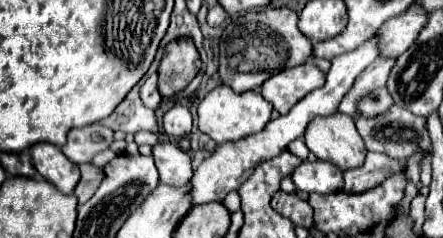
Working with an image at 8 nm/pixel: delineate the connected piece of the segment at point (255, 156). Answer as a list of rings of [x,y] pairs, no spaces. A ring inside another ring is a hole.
[[[369,38],[367,42],[363,42],[359,48],[355,48],[353,52],[349,54],[343,54],[343,56],[337,56],[333,62],[331,62],[331,70],[327,74],[327,82],[313,90],[311,94],[307,94],[301,102],[297,102],[289,114],[285,116],[279,116],[277,120],[271,120],[261,132],[253,134],[253,136],[247,136],[247,138],[241,138],[237,142],[227,142],[223,146],[217,146],[215,152],[205,158],[201,162],[201,166],[197,168],[197,172],[193,174],[191,178],[191,190],[189,190],[189,196],[191,196],[191,204],[193,206],[199,206],[199,204],[207,204],[207,202],[221,202],[231,190],[239,190],[239,186],[253,174],[253,170],[277,156],[279,152],[283,152],[287,148],[289,142],[293,142],[295,138],[303,136],[307,124],[315,118],[315,116],[331,116],[337,112],[337,104],[341,102],[341,98],[349,92],[349,88],[353,86],[355,78],[377,58],[377,42],[375,38]]]

